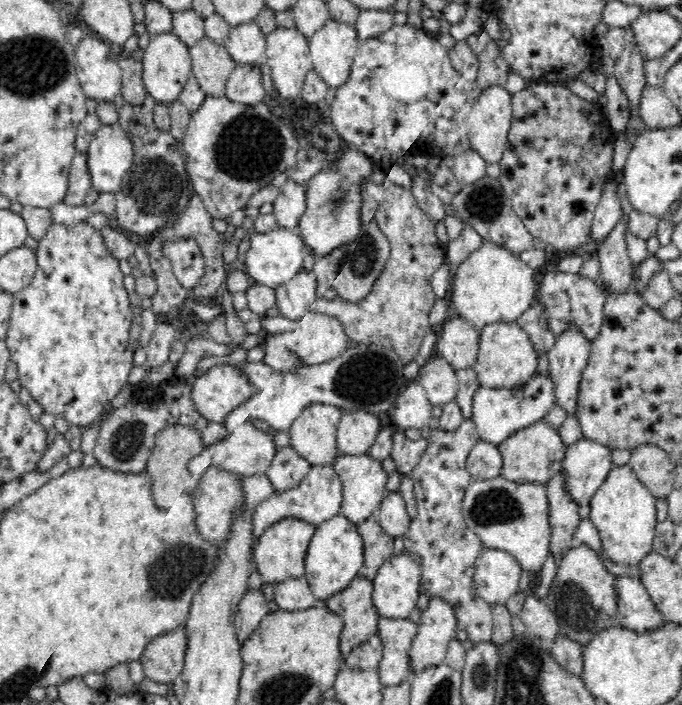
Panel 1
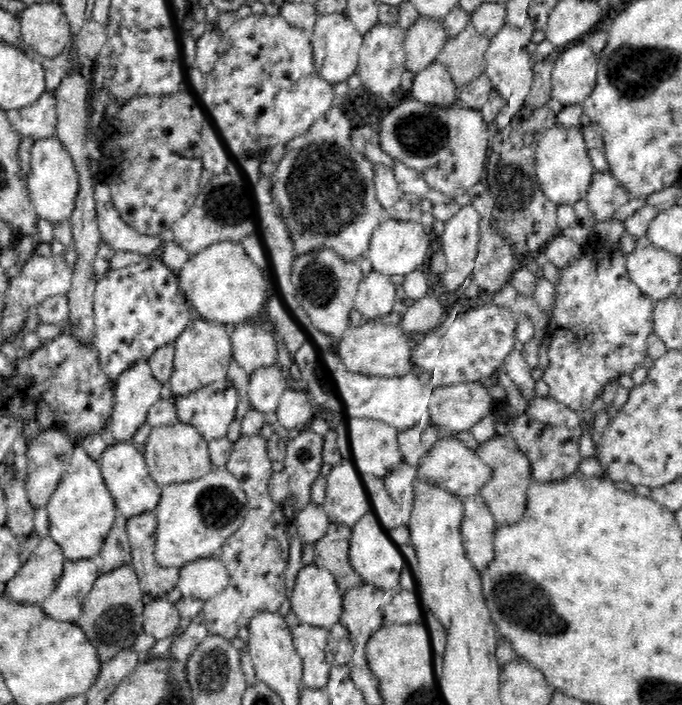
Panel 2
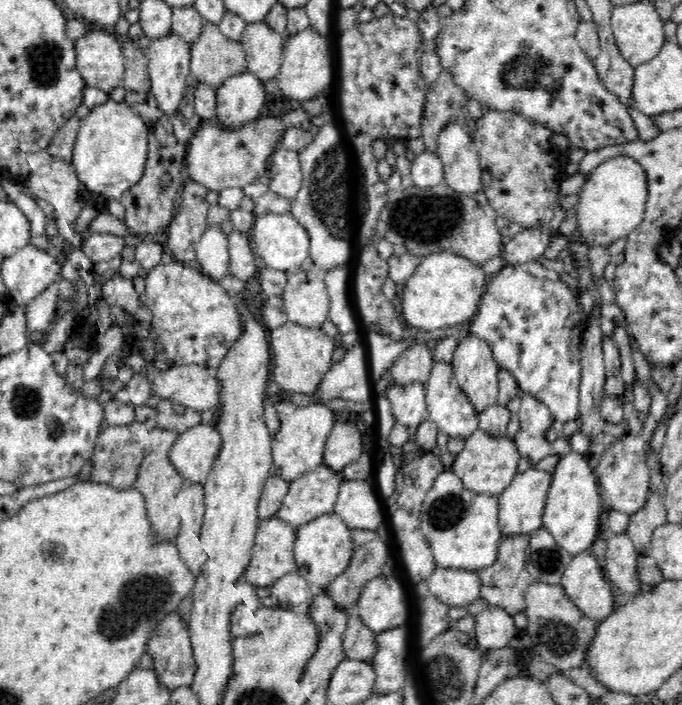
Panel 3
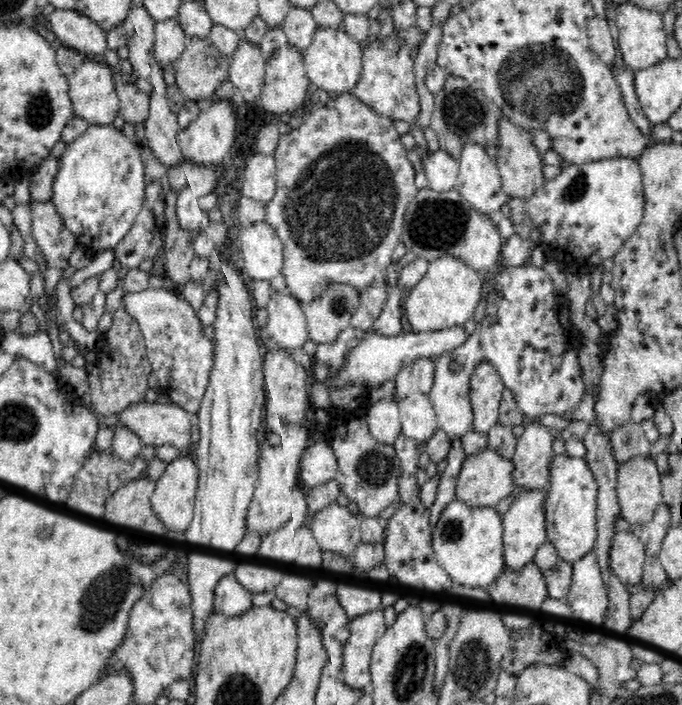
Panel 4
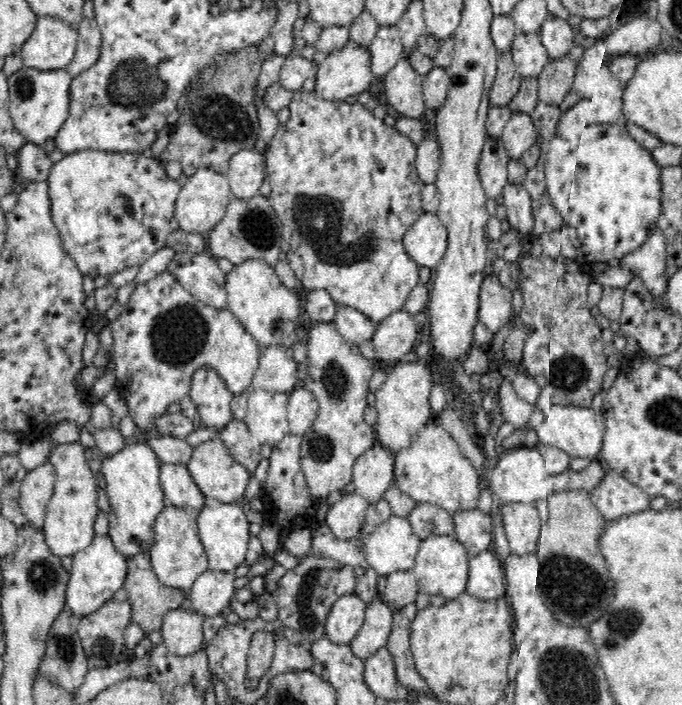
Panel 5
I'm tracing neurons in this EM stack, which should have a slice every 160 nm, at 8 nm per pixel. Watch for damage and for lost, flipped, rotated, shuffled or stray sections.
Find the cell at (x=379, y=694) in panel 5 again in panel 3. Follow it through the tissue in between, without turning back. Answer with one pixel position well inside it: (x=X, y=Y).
(x=352, y=683)

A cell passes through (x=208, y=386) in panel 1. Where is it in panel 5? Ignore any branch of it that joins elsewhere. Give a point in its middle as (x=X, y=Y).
(x=577, y=432)

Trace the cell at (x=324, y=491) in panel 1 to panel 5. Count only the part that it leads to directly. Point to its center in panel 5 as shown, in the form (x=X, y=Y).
(x=427, y=520)

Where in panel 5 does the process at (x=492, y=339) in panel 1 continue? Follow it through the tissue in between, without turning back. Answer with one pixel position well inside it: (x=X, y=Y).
(x=213, y=401)

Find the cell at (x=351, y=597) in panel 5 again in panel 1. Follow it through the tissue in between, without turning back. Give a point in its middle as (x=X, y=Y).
(x=396, y=588)

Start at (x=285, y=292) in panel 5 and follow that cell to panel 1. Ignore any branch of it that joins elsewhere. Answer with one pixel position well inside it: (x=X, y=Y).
(x=492, y=287)

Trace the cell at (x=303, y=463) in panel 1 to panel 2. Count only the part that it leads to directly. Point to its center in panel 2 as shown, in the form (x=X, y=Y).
(x=402, y=480)

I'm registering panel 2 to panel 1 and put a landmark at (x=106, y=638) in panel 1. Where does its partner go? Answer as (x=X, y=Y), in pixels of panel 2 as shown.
(x=571, y=659)

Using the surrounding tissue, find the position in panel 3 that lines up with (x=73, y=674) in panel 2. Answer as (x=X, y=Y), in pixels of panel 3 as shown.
(x=596, y=676)

